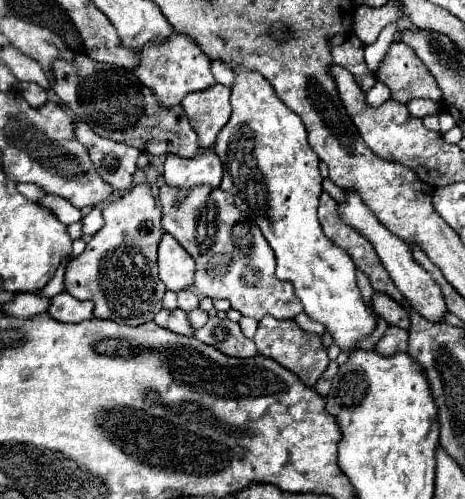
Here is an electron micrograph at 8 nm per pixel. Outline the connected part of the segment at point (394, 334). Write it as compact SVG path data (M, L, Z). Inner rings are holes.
M389 327L387 333L379 339L379 343L375 345L375 351L381 355L395 355L399 351L407 349L407 331L399 329L399 327Z

